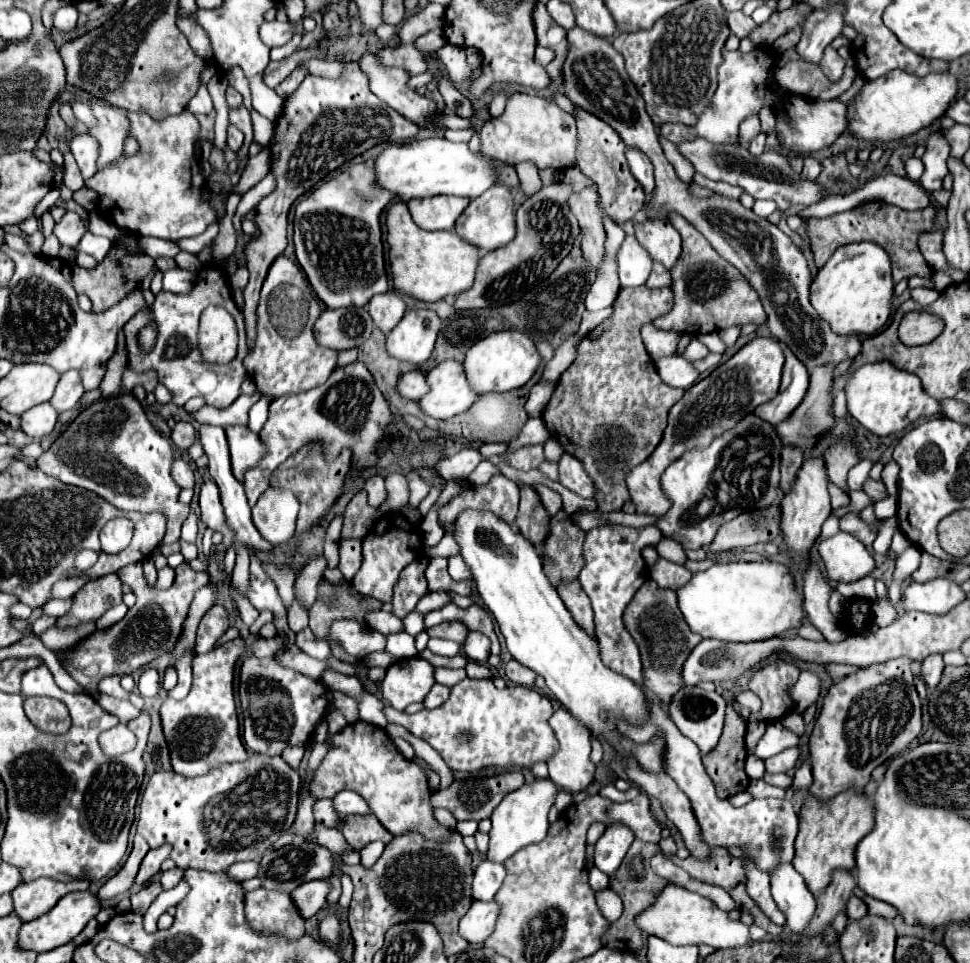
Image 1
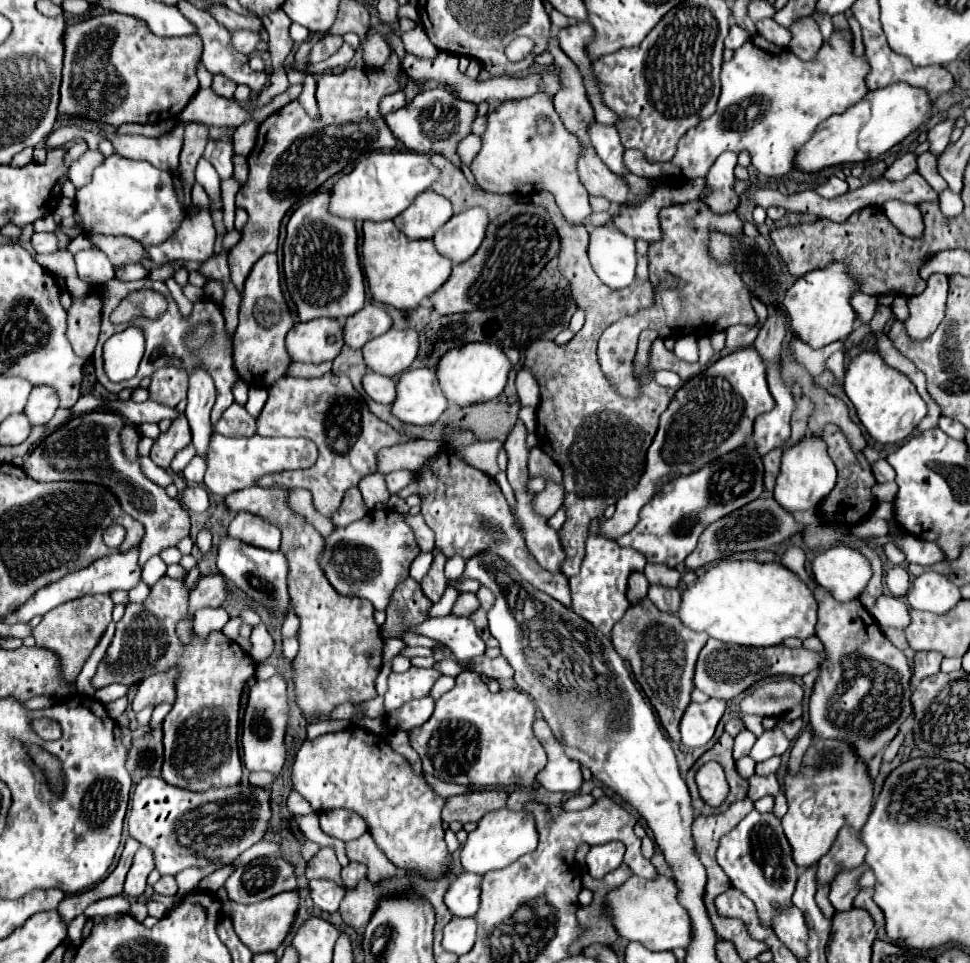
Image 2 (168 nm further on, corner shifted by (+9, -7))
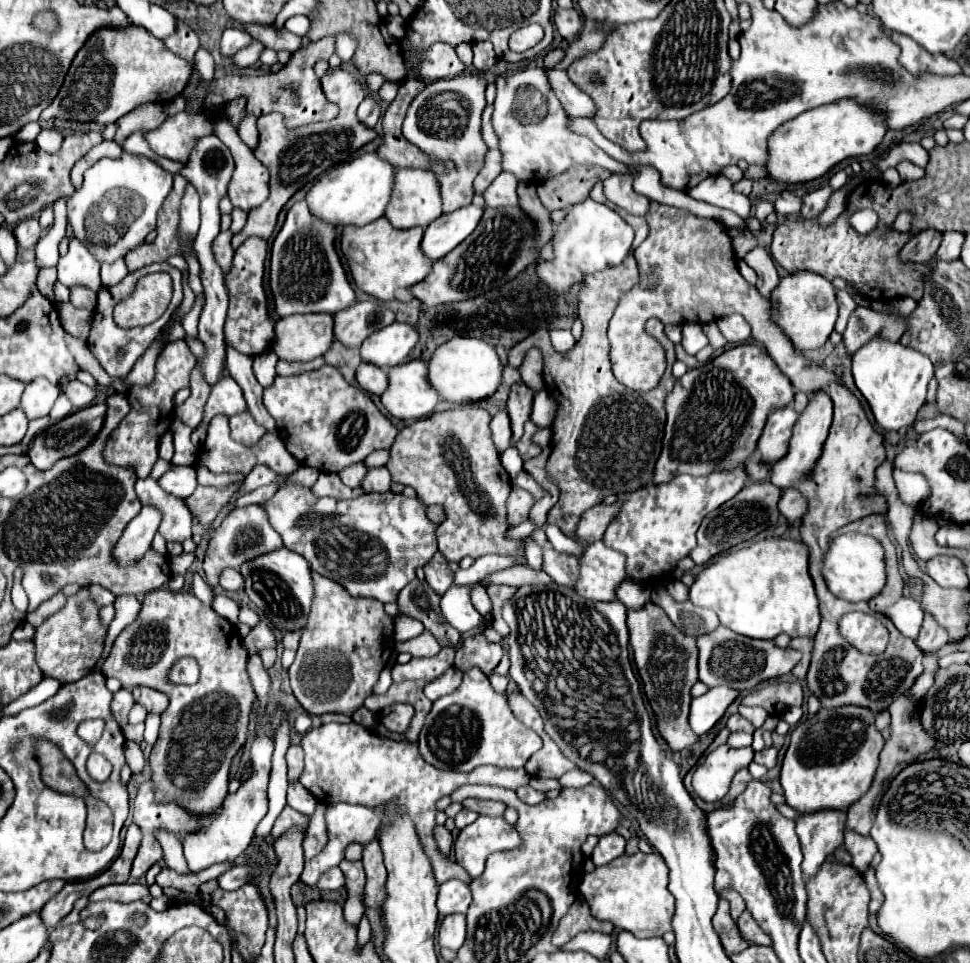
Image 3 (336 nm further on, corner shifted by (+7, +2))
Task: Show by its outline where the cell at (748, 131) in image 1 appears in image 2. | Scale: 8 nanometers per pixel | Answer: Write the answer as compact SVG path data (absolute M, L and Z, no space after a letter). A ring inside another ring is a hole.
M722 153L716 163L710 167L704 185L702 201L714 213L732 213L740 205L740 197L734 191L734 167L736 167L736 153Z

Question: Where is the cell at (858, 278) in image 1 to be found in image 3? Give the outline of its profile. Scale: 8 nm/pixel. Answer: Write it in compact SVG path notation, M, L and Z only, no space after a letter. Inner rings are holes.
M800 270L788 274L786 278L780 280L780 286L776 286L774 298L770 298L770 302L772 302L774 322L782 326L784 334L792 340L794 348L800 352L820 348L832 334L834 324L838 320L838 302L834 286L828 278L824 278L818 272Z

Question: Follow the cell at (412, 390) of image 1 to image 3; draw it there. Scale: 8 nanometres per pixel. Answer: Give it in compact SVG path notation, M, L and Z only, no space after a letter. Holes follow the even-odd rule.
M362 362L358 372L356 372L356 380L360 384L360 388L372 392L372 394L382 394L388 388L388 370L378 368L374 364L366 364Z

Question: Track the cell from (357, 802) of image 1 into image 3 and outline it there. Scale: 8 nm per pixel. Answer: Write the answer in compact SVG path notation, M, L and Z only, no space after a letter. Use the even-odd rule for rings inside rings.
M330 804L326 808L326 824L328 824L328 846L326 850L322 850L322 854L314 856L310 862L306 862L306 870L302 872L300 880L312 888L316 888L320 876L324 872L328 872L330 868L338 866L342 860L344 860L344 848L350 844L350 842L360 842L360 844L366 844L370 840L376 838L376 832L380 828L380 814L376 810L370 810L366 806L354 806L354 804Z

